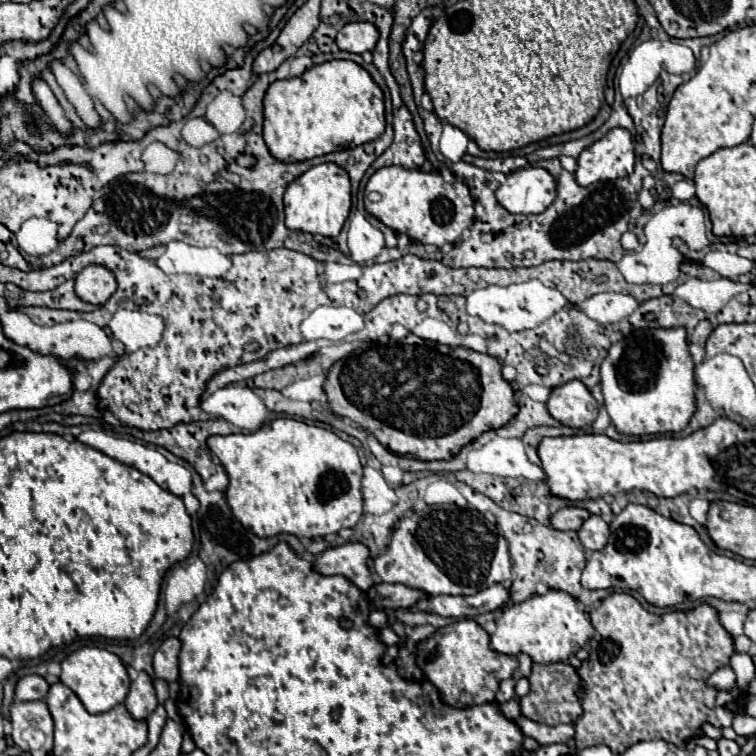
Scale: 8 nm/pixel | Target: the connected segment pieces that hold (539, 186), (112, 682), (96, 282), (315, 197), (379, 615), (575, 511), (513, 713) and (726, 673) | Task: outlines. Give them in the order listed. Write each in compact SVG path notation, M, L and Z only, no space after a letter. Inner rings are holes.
M529 166L511 172L495 194L499 204L511 214L539 214L553 202L555 188L557 184L547 170Z
M95 646L79 648L77 652L73 652L71 656L67 656L63 660L61 668L63 668L63 672L59 676L61 682L79 696L79 700L91 714L101 714L101 712L111 710L113 706L121 704L129 692L131 680L129 680L129 674L127 674L123 662L115 654L111 654L103 648L95 648Z
M87 266L75 276L75 294L89 304L105 304L117 290L117 282L103 266Z
M319 164L301 174L283 196L285 226L289 230L301 230L321 236L339 236L351 208L351 184L349 176L337 164Z
M374 609L371 611L371 614L369 615L368 622L370 626L373 626L374 628L379 630L381 628L387 627L388 618L383 611Z
M565 506L561 508L553 518L551 524L557 530L579 530L581 524L589 518L591 514L585 508L577 508L577 506Z
M513 698L513 700L505 702L505 704L501 704L499 708L501 708L503 716L507 716L509 720L515 720L515 718L521 714L521 710L519 710L519 700L517 700L517 698Z
M723 666L719 670L715 670L709 678L707 678L707 686L715 688L715 690L733 690L737 688L737 680L735 680L735 672L731 666Z

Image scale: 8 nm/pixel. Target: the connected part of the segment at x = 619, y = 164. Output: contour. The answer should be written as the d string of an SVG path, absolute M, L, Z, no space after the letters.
M613 128L577 158L575 180L579 186L629 176L635 164L633 138L627 130Z

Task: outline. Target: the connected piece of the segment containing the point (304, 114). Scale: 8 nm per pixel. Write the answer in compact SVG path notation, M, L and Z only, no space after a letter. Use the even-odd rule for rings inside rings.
M351 60L323 62L297 78L273 82L263 98L263 110L263 140L271 156L285 164L357 148L379 138L385 130L383 92Z

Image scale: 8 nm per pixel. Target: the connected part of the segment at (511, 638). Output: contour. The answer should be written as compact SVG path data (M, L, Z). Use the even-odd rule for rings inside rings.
M551 590L545 596L533 596L521 604L507 606L497 620L497 630L491 636L491 648L509 656L525 652L533 662L551 664L569 660L593 638L593 634L595 630L585 612L579 610L577 600L563 590Z

